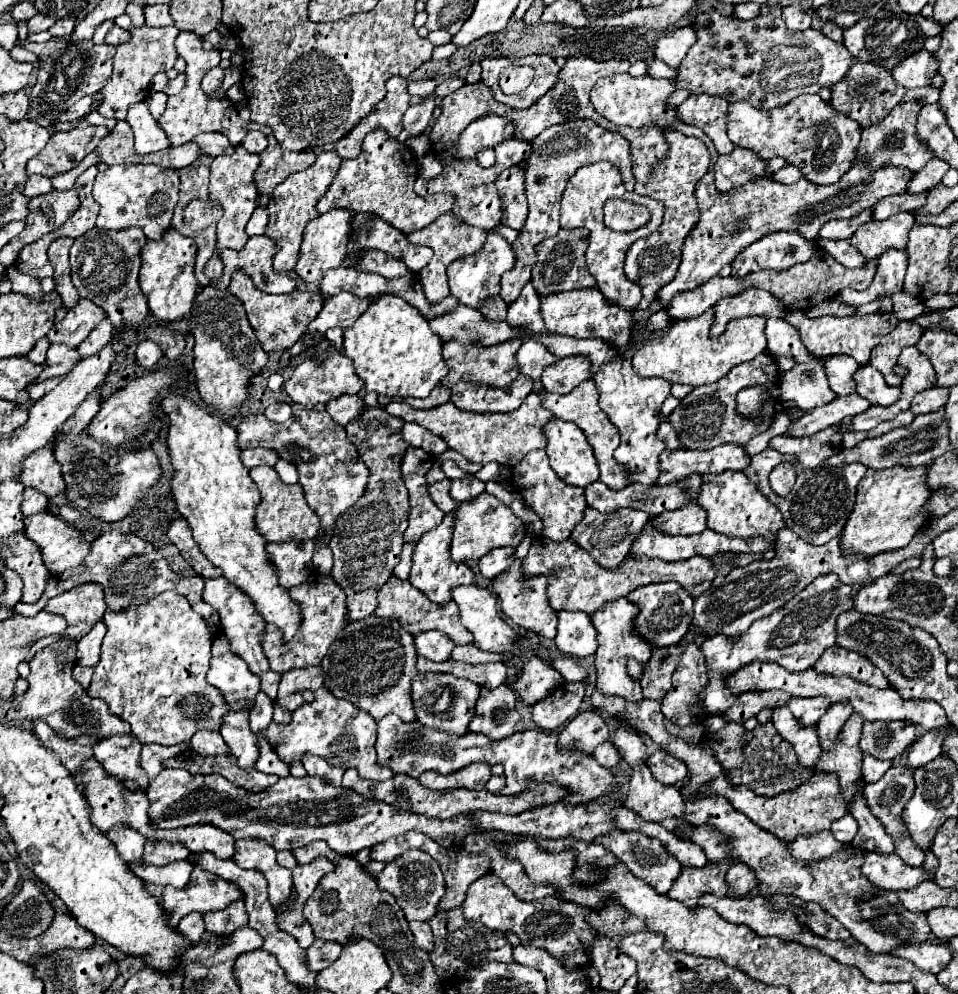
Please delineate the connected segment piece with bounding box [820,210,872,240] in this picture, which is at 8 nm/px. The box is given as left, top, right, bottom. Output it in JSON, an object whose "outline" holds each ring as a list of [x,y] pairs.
{"outline":[[[864,210],[860,212],[858,216],[854,218],[846,218],[846,220],[832,220],[828,224],[824,224],[820,228],[820,238],[826,238],[826,240],[836,240],[836,238],[850,238],[860,224],[864,222],[870,222],[870,216],[872,216],[872,210]]]}

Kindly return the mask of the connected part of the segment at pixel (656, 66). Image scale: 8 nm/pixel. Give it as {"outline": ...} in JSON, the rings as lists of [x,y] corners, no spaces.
{"outline":[[[652,60],[648,74],[654,76],[654,78],[676,78],[676,68],[670,68],[662,60]]]}

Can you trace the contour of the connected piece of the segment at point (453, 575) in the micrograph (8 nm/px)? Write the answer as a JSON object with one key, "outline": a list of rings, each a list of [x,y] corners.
{"outline":[[[452,512],[444,516],[442,524],[438,524],[438,526],[432,528],[432,530],[428,530],[428,532],[420,538],[420,542],[418,542],[418,546],[416,546],[414,554],[412,554],[414,564],[412,564],[412,572],[410,572],[410,578],[408,578],[408,580],[410,580],[418,590],[422,590],[432,602],[438,602],[438,604],[450,602],[454,588],[458,588],[458,586],[468,586],[468,584],[476,584],[474,572],[472,572],[464,562],[454,562],[454,560],[450,560],[450,552],[448,552],[450,540],[452,540]]]}

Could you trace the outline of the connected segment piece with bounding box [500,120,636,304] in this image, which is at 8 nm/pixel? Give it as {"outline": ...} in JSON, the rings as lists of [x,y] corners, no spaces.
{"outline":[[[571,120],[546,128],[540,136],[536,136],[530,142],[530,146],[532,146],[532,150],[530,150],[530,156],[526,160],[526,172],[524,172],[526,198],[528,198],[528,218],[526,218],[524,228],[520,230],[518,240],[512,242],[512,250],[516,254],[516,266],[502,276],[500,296],[506,304],[516,300],[516,296],[522,292],[524,284],[530,282],[530,270],[536,264],[536,254],[534,254],[536,244],[548,236],[556,236],[556,232],[560,230],[560,222],[558,222],[560,198],[562,198],[562,192],[564,192],[568,180],[574,176],[574,172],[578,168],[606,160],[620,170],[628,190],[632,190],[636,184],[634,172],[632,172],[628,140],[624,140],[616,132],[600,128],[594,120],[580,120],[580,122]]]}

